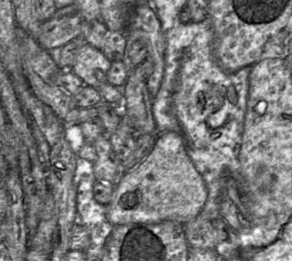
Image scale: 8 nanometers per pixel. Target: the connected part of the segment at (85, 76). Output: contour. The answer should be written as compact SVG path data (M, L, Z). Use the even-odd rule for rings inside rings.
M83 42L71 70L82 80L84 85L98 89L107 82L107 72L111 61L100 49Z

